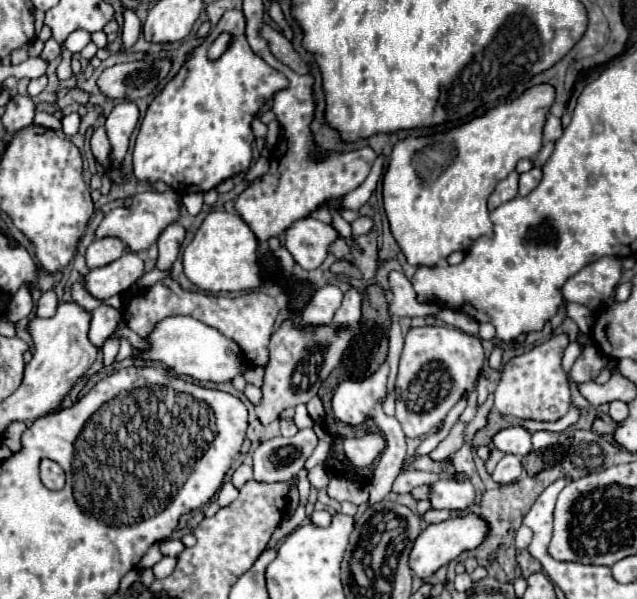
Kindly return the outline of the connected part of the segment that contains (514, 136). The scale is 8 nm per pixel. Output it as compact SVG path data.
M533 85L511 103L499 103L459 127L449 131L435 131L431 137L405 137L395 143L389 167L383 177L383 205L391 233L411 265L435 265L439 259L449 257L453 251L469 249L477 237L491 235L487 199L493 187L515 169L519 159L531 159L539 153L545 119L553 103L553 85Z

